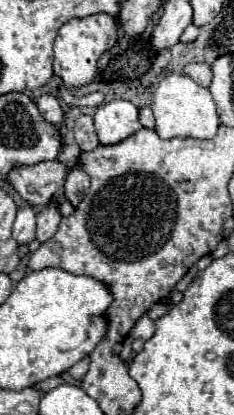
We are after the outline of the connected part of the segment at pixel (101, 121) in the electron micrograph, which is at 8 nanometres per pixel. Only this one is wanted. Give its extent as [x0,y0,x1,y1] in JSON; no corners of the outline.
[94,99,142,145]

